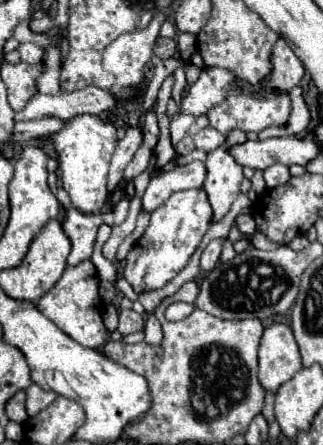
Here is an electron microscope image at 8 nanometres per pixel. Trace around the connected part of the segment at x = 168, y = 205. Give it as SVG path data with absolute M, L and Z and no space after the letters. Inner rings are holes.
M188 189L170 195L170 199L150 215L148 229L130 249L126 257L124 279L134 287L136 293L162 289L188 265L210 223L212 223L212 209L204 189ZM178 207L184 207L184 211L178 211Z

